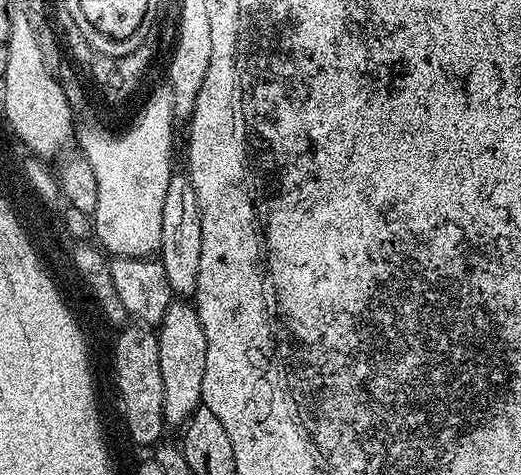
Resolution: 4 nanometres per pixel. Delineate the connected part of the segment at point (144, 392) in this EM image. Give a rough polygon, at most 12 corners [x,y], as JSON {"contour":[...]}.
{"contour":[[127,326],[115,380],[133,443],[164,439],[159,338]]}

